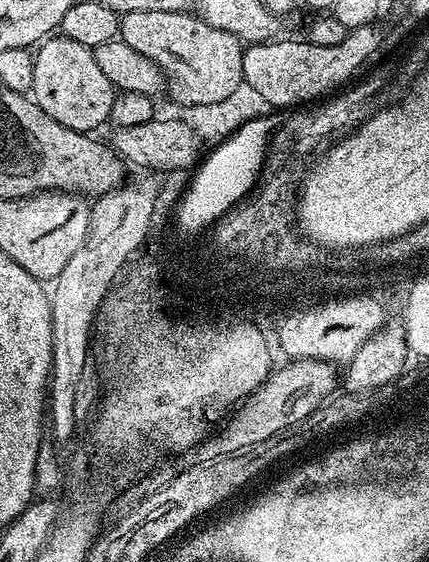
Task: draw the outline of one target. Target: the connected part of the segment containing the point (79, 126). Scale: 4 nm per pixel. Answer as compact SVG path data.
M62 33L48 37L38 44L34 52L33 85L30 94L35 104L53 121L65 125L74 131L94 132L110 120L113 101L117 94L115 86L101 73L101 65L97 65L92 48L81 45L81 41L73 41Z

